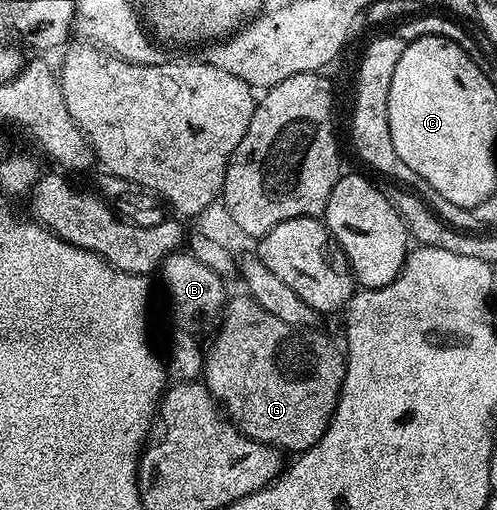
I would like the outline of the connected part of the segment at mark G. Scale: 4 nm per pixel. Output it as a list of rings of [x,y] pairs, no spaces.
[[[245,293],[234,295],[226,302],[220,323],[213,344],[205,351],[203,382],[223,408],[229,422],[249,439],[269,443],[285,453],[311,449],[319,437],[323,437],[341,396],[345,380],[342,348],[338,344],[336,347],[327,336],[320,335],[320,330],[298,329],[287,325],[287,321],[279,321],[279,317],[267,313],[263,305]]]

